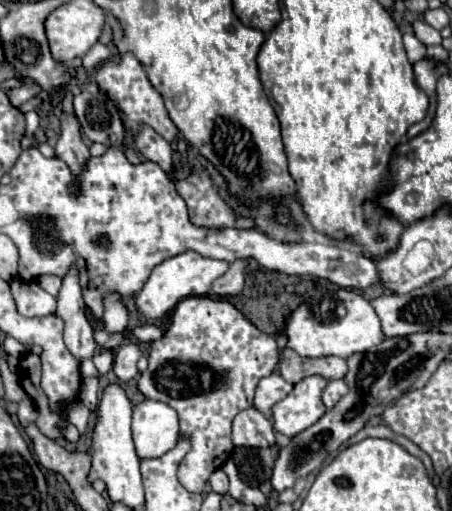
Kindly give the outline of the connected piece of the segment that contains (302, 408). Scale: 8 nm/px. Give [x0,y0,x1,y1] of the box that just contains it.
[272,376,328,438]

